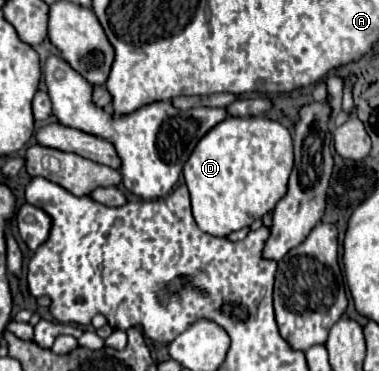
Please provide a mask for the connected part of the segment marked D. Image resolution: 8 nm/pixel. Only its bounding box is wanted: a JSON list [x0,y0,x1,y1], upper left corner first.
[184,116,294,236]

